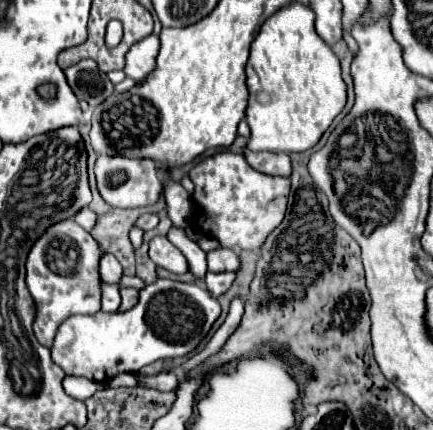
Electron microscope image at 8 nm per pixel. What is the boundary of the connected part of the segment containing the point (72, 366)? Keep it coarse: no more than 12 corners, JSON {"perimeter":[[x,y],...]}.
{"perimeter":[[156,279],[126,313],[68,317],[52,359],[104,383],[188,355],[220,303]]}

